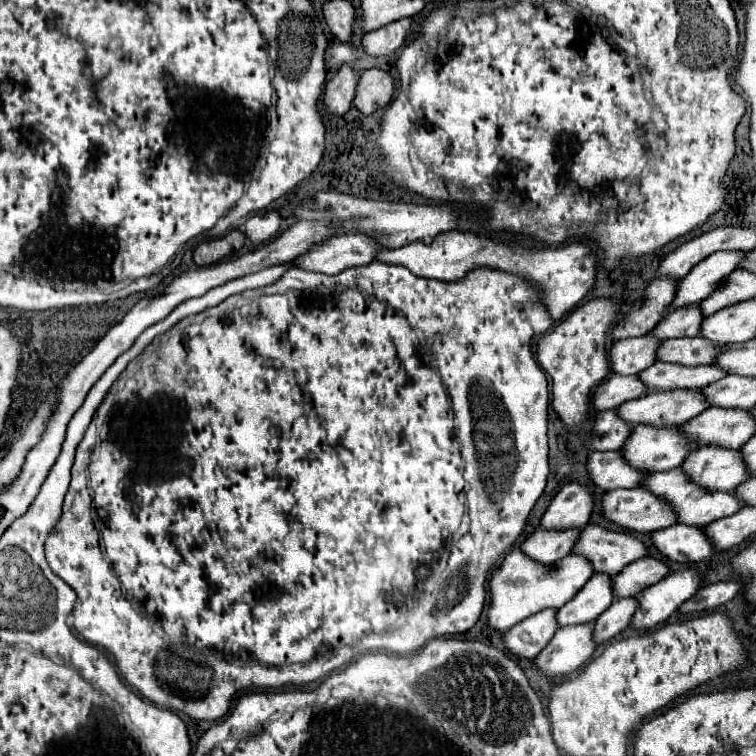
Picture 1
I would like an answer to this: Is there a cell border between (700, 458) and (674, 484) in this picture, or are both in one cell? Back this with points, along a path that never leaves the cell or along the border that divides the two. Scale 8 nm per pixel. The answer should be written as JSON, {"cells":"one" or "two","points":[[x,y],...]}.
{"cells":"two","points":[[680,467],[681,473],[688,479],[688,482],[694,483],[704,490],[733,493]]}

